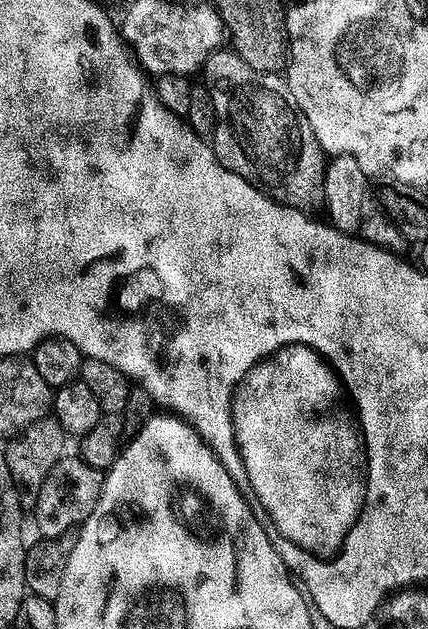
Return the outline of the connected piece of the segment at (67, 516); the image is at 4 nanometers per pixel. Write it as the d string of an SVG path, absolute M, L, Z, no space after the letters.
M65 454L60 461L46 474L46 482L35 489L36 496L36 528L44 538L61 536L73 531L83 524L84 519L98 506L98 498L102 494L105 473L88 464L78 454Z

